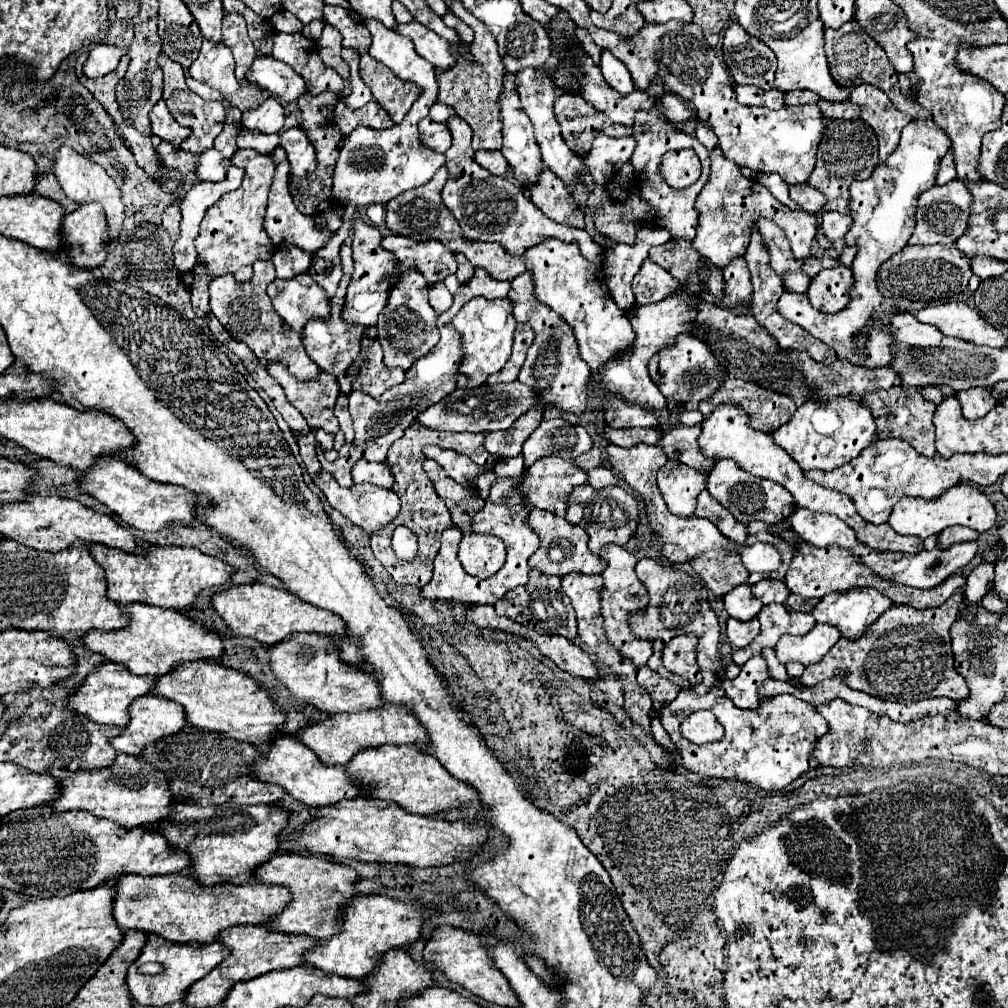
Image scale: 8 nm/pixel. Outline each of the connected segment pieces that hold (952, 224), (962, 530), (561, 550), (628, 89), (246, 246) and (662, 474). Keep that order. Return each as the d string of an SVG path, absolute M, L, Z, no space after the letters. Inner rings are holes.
M958 179L952 183L940 187L934 185L932 189L924 191L918 199L918 209L916 209L916 229L910 237L910 245L934 245L934 243L956 243L956 239L964 233L968 217L970 217L970 203L972 195L968 193L966 185Z
M956 525L956 527L948 527L948 529L944 529L940 535L938 535L938 549L948 549L948 547L952 547L952 545L956 545L956 543L964 543L964 541L976 541L978 539L978 531L974 531L974 529L970 529L970 527L960 527L960 525Z
M534 509L528 517L528 523L532 525L532 529L540 535L540 549L530 557L528 565L530 569L538 569L540 573L546 573L546 575L566 575L566 573L572 573L572 571L580 571L580 573L602 573L606 563L594 555L590 549L588 549L588 533L572 523L568 523L566 519L562 517L556 517L554 513L548 513L548 511L540 511L540 509Z
M602 51L602 61L600 61L600 69L604 79L608 81L608 85L612 89L616 89L620 95L628 95L634 91L634 83L628 75L628 69L624 67L624 63L620 63L620 59L616 59L612 53Z
M250 149L236 151L232 163L238 167L246 167L246 177L240 189L226 193L206 211L200 225L200 235L196 237L196 249L198 249L198 259L208 265L212 275L230 273L236 277L236 281L250 281L254 261L258 259L266 261L272 259L274 255L274 245L268 239L262 223L264 223L266 197L270 191L276 163L272 161L272 157L260 155Z
M666 461L658 471L658 487L664 495L668 509L674 515L690 517L696 507L696 497L706 489L706 473L700 473L680 461Z

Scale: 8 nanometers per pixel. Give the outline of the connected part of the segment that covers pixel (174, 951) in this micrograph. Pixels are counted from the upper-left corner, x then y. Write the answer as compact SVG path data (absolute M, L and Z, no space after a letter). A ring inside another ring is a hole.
M148 935L148 943L142 951L142 955L136 959L136 963L130 965L126 983L130 989L132 999L138 1005L168 1005L168 1003L176 1003L180 999L184 999L184 995L188 993L188 987L192 987L192 983L196 983L198 979L202 979L204 975L208 975L218 963L222 963L228 957L228 947L224 947L222 943L210 943L210 945L182 945L182 943L168 943L166 939L160 939L158 935ZM148 961L156 961L160 965L164 965L166 969L160 975L142 975L138 973L138 967L142 963Z

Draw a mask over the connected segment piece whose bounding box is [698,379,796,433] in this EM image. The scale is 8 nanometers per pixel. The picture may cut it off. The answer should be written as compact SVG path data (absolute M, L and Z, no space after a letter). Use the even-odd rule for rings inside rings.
M728 379L724 383L724 387L720 387L710 399L702 401L700 403L700 411L704 417L708 417L714 407L718 407L720 403L728 403L728 405L738 405L738 407L744 407L746 415L750 415L750 423L752 423L752 429L756 431L764 431L764 433L772 433L776 427L782 427L784 423L788 423L788 419L794 415L796 411L796 403L788 397L788 395L778 395L774 391L768 391L764 387L758 387L758 385L752 385L752 383L744 383L740 379Z

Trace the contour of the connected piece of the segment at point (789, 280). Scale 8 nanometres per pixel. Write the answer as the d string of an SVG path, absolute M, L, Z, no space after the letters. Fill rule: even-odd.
M792 273L792 275L784 275L782 285L784 285L784 291L790 291L790 293L806 293L810 281L812 279L808 279L808 275Z

